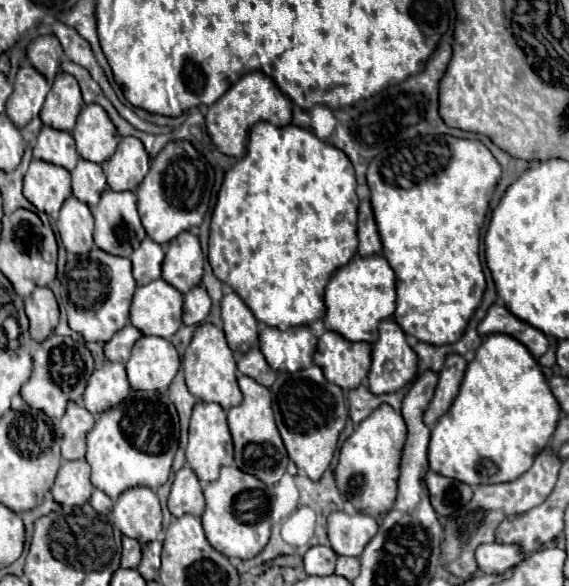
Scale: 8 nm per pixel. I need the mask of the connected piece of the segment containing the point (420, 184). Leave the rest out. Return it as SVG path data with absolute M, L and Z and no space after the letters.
M424 135L378 153L366 171L370 201L378 233L382 239L382 255L396 273L396 311L394 321L406 335L432 345L456 343L472 313L480 305L486 289L478 245L480 227L484 223L490 195L500 179L500 167L494 155L476 139L454 139L450 135Z

